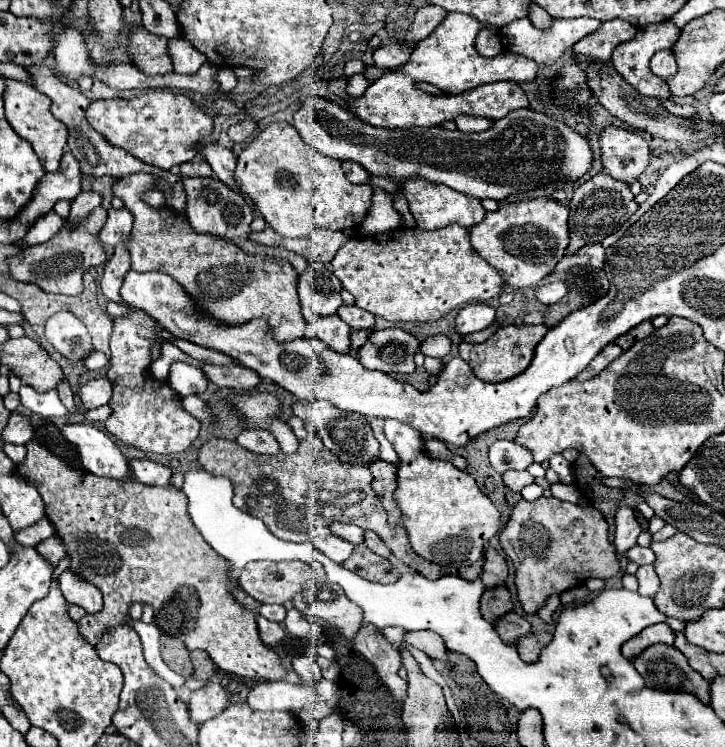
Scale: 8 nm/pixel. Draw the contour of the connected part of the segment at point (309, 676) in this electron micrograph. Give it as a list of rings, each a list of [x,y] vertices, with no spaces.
[[[295,657],[293,659],[293,669],[301,677],[303,685],[317,683],[321,679],[321,669],[319,669],[315,657]]]

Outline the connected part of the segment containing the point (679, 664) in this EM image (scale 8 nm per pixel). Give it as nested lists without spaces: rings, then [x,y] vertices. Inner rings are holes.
[[[655,643],[631,659],[633,667],[645,679],[645,685],[661,691],[687,691],[699,701],[709,703],[709,681],[693,671],[685,655],[673,645]]]

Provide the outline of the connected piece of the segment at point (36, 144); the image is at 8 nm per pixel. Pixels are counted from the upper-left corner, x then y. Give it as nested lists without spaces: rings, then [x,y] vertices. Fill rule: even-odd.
[[[7,79],[5,117],[11,123],[11,127],[15,129],[15,133],[31,143],[31,147],[37,153],[37,157],[41,159],[45,171],[47,173],[59,171],[59,161],[63,157],[69,131],[67,131],[67,127],[61,121],[57,121],[53,117],[53,113],[51,113],[51,101],[47,101],[47,97],[43,97],[43,93],[39,93],[33,85]]]

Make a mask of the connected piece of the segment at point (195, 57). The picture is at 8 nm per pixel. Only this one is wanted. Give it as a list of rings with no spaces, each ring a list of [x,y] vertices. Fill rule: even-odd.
[[[173,37],[169,39],[169,55],[173,59],[173,67],[175,67],[175,73],[181,73],[181,75],[187,75],[187,73],[197,73],[199,67],[203,65],[205,57],[193,49],[185,39],[181,37]]]

